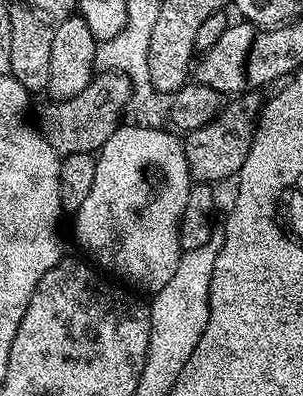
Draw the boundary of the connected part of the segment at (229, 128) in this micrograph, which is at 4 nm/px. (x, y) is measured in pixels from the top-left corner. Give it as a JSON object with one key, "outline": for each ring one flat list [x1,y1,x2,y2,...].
{"outline":[[244,93,232,98,220,115,209,121,209,125,201,125,201,129,190,132,182,140,187,168,191,170,195,183,219,185,222,179,234,180,238,176,241,165,245,165,245,157,249,157,249,149,253,145,255,128,261,114,261,99,255,95,258,94]]}

